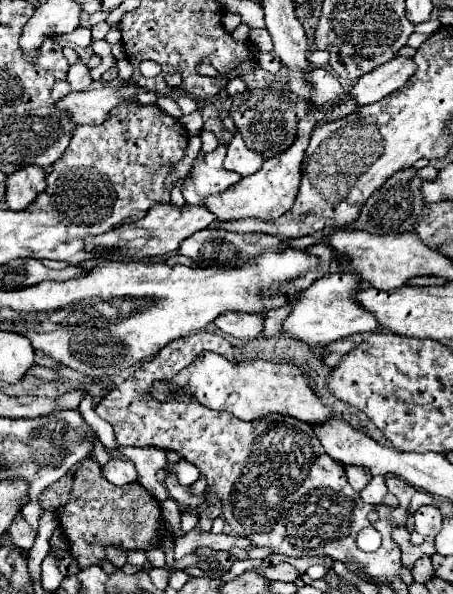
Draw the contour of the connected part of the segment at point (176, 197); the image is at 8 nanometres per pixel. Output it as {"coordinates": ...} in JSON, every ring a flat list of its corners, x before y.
{"coordinates":[[189,172,185,178,178,180,173,189,171,190,170,193,170,198,171,198,171,203,174,203,174,205,176,205,177,207,181,207,183,205,185,205,186,201,182,195,182,186,184,184,185,181,187,181,189,178,191,177,191,172]]}

